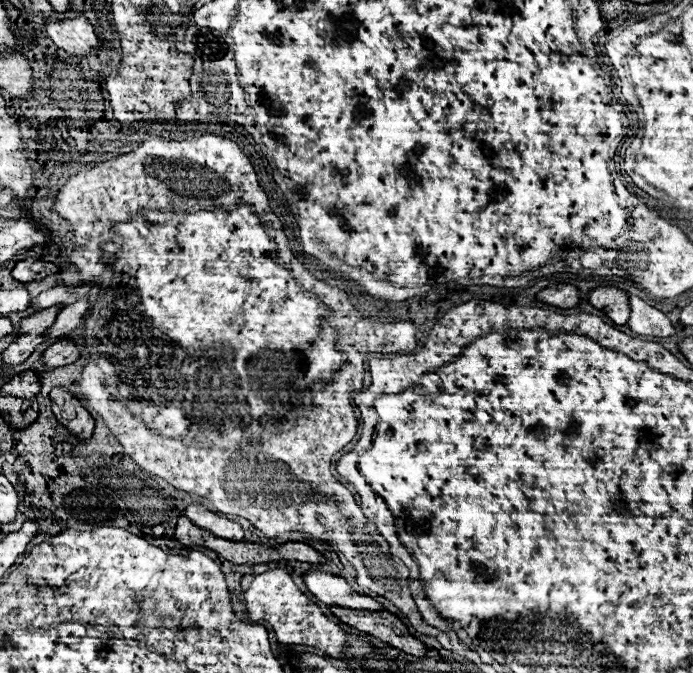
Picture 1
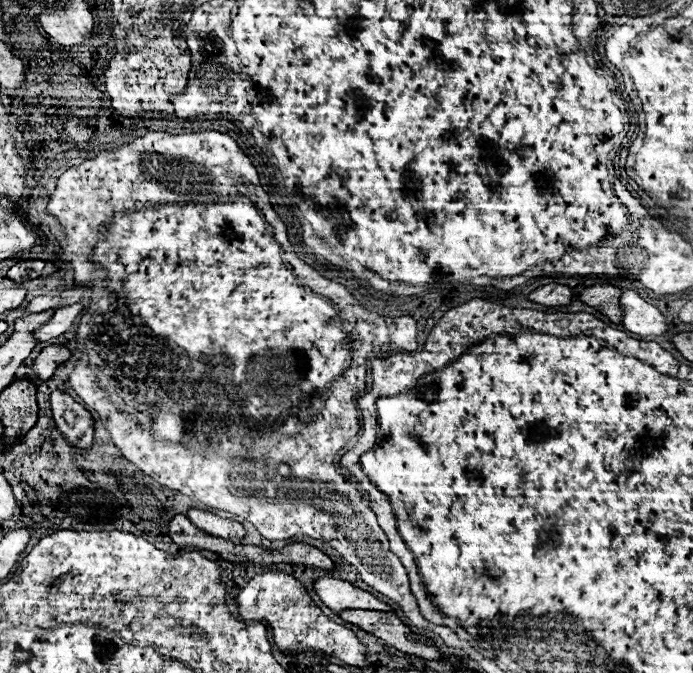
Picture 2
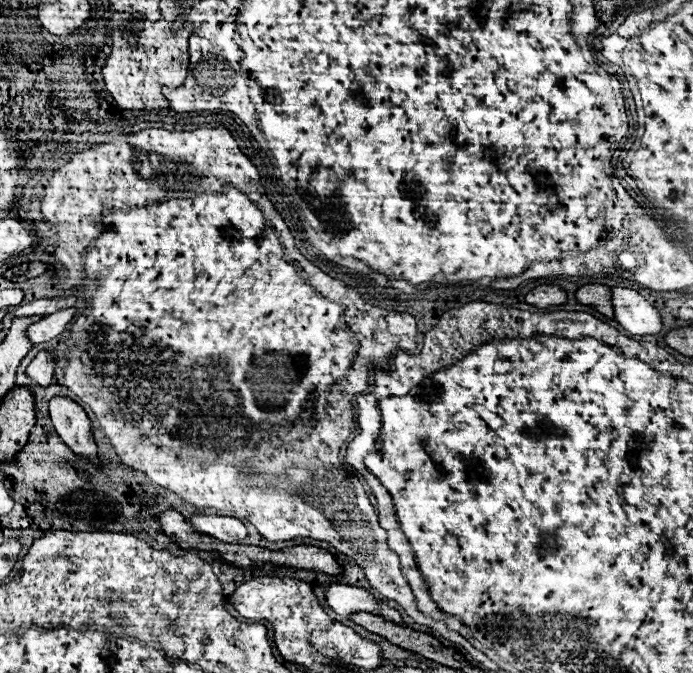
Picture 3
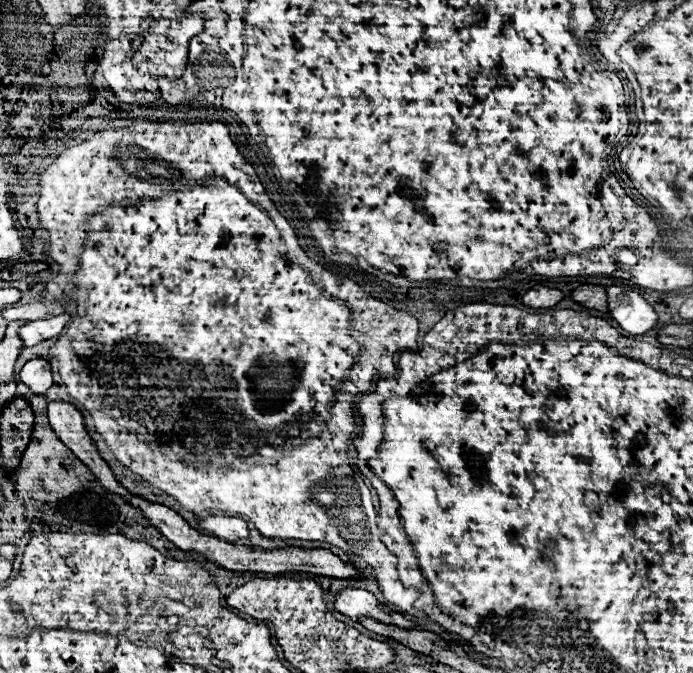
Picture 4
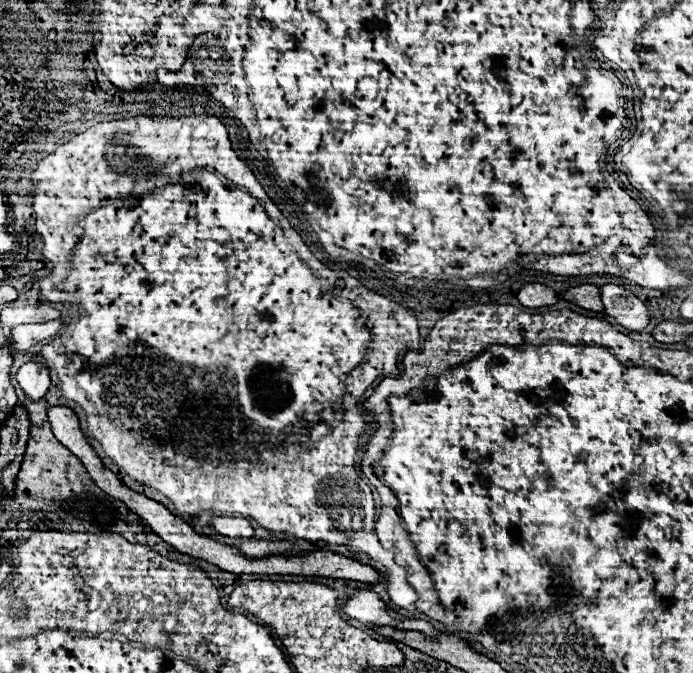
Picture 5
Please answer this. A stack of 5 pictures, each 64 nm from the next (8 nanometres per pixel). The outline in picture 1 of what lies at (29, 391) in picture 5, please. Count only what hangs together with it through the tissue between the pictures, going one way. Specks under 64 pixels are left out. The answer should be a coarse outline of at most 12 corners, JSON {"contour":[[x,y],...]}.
{"contour":[[60,340],[42,354],[42,370],[50,372],[78,360],[72,340]]}

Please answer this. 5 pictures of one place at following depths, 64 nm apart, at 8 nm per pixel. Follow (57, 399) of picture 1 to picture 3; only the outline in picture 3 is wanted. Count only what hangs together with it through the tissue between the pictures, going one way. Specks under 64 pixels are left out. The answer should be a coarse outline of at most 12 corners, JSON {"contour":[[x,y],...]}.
{"contour":[[70,398],[50,400],[62,442],[100,468],[90,418]]}

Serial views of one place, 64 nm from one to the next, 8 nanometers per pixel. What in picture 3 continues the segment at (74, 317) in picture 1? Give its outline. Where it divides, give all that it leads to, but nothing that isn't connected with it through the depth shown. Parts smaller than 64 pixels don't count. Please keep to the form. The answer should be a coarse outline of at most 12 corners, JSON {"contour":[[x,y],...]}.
{"contour":[[74,308],[44,316],[28,328],[32,344],[62,334],[74,318]]}

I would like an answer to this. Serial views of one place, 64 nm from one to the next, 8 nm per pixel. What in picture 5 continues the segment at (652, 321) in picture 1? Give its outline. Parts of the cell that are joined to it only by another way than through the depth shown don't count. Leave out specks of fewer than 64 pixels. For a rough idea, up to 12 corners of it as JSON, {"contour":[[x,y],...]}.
{"contour":[[600,286],[604,314],[630,332],[648,326],[648,310],[632,292]]}

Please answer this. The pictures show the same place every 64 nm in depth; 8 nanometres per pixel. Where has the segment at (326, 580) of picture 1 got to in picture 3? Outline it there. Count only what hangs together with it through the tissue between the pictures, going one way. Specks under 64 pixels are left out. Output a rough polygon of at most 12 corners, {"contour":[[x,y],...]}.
{"contour":[[332,584],[326,602],[336,614],[370,612],[404,624],[400,612],[364,588]]}

